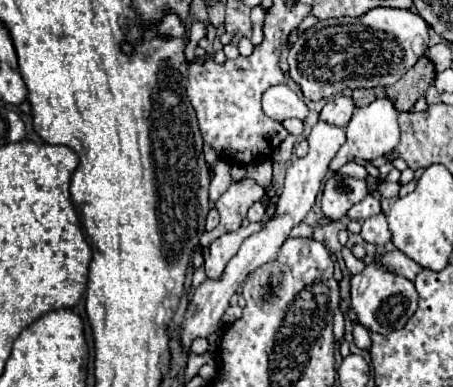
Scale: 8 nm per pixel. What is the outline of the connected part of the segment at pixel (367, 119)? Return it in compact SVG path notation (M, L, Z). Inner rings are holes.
M387 97L375 99L367 107L355 109L349 125L347 125L347 141L341 145L337 155L331 161L331 169L337 171L351 159L363 159L363 161L373 161L377 157L383 157L391 153L399 145L399 125L397 125L397 111L391 105Z

